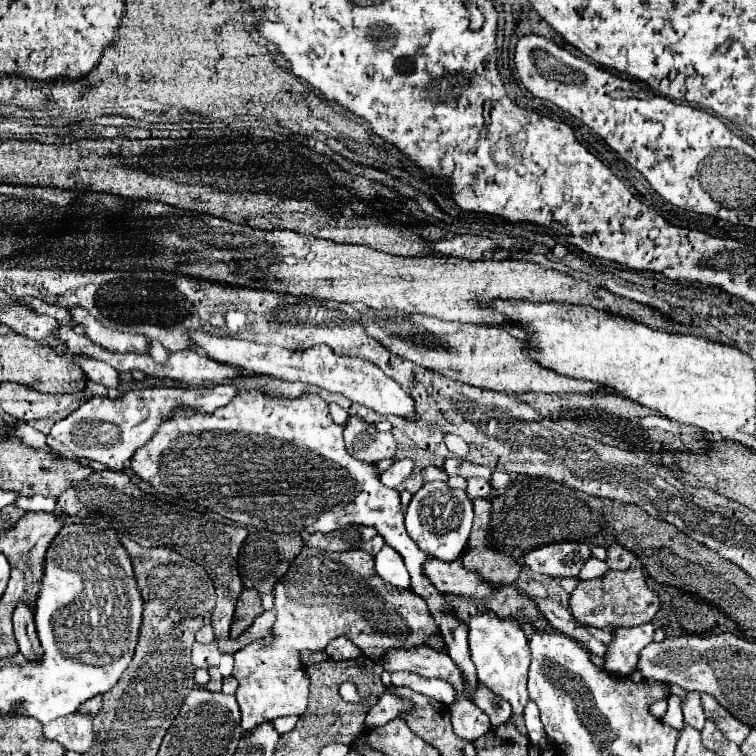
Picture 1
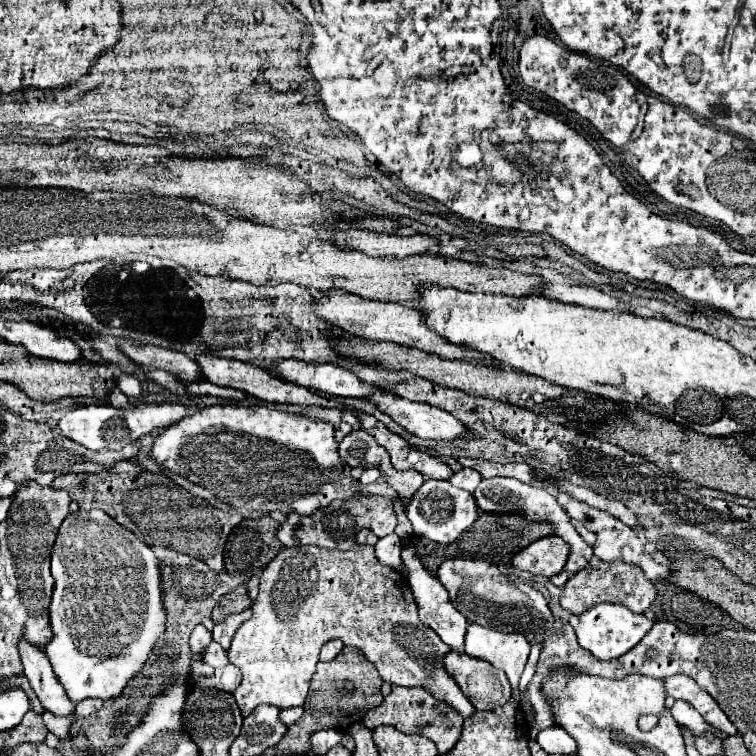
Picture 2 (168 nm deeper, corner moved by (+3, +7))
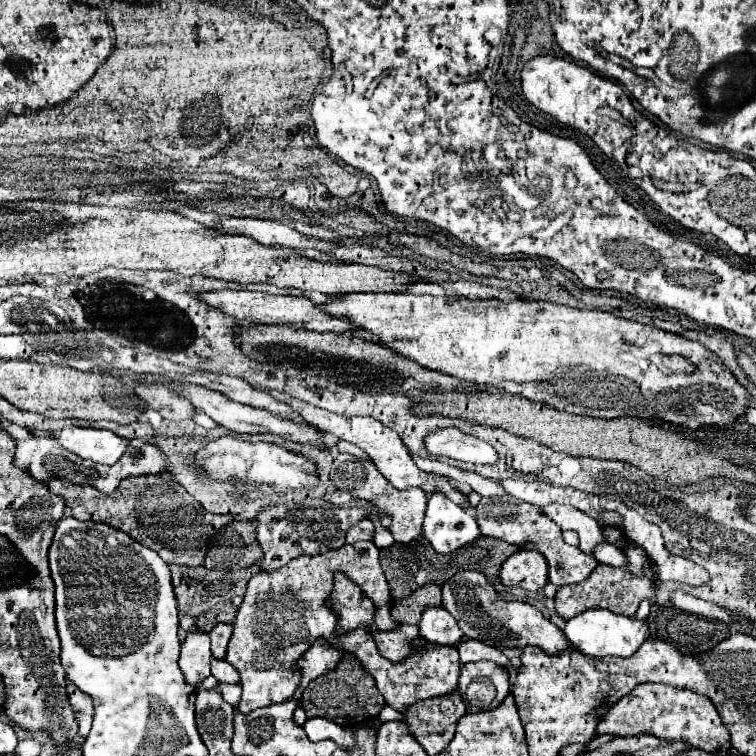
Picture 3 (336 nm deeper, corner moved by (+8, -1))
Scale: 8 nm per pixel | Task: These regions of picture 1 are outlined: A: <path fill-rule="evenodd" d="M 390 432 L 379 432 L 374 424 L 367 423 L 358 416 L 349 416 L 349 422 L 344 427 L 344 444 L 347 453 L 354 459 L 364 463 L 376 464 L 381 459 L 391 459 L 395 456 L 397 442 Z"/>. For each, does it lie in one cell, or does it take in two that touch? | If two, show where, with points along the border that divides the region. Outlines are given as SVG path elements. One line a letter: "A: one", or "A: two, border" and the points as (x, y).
A: one

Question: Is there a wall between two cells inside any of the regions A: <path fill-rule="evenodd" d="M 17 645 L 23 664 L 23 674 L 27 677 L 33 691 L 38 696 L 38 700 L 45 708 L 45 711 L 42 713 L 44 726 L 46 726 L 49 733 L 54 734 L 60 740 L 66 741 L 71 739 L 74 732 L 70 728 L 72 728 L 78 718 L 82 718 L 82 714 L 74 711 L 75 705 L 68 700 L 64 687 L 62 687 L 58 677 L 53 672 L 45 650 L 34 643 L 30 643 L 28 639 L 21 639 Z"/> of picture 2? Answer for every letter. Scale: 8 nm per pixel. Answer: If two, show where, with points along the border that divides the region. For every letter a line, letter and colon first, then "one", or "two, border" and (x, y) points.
A: two, border (45, 711), (51, 711), (55, 714), (74, 712)

